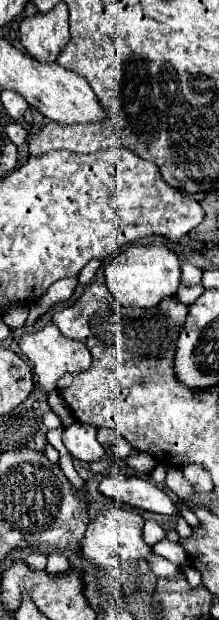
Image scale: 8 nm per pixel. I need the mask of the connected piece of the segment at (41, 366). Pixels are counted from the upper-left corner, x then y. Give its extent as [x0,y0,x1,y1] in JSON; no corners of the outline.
[19,323,91,393]

